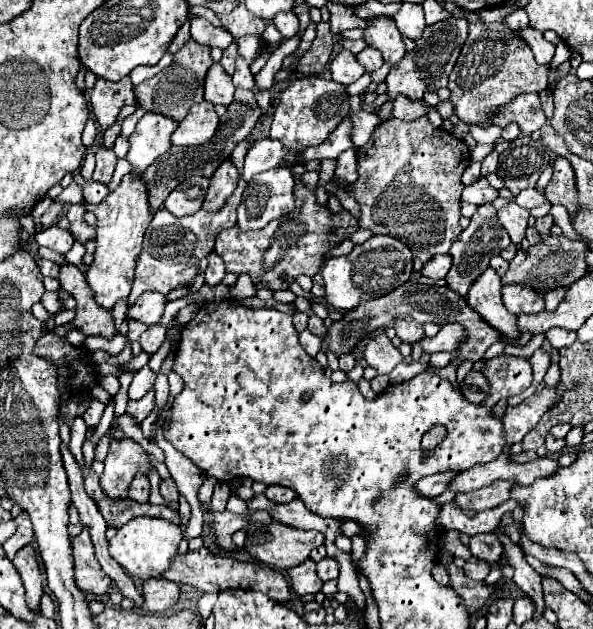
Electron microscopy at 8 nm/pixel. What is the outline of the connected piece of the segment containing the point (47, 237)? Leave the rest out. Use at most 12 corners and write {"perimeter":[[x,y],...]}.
{"perimeter":[[50,226],[36,232],[38,246],[66,254],[74,244],[70,230]]}

